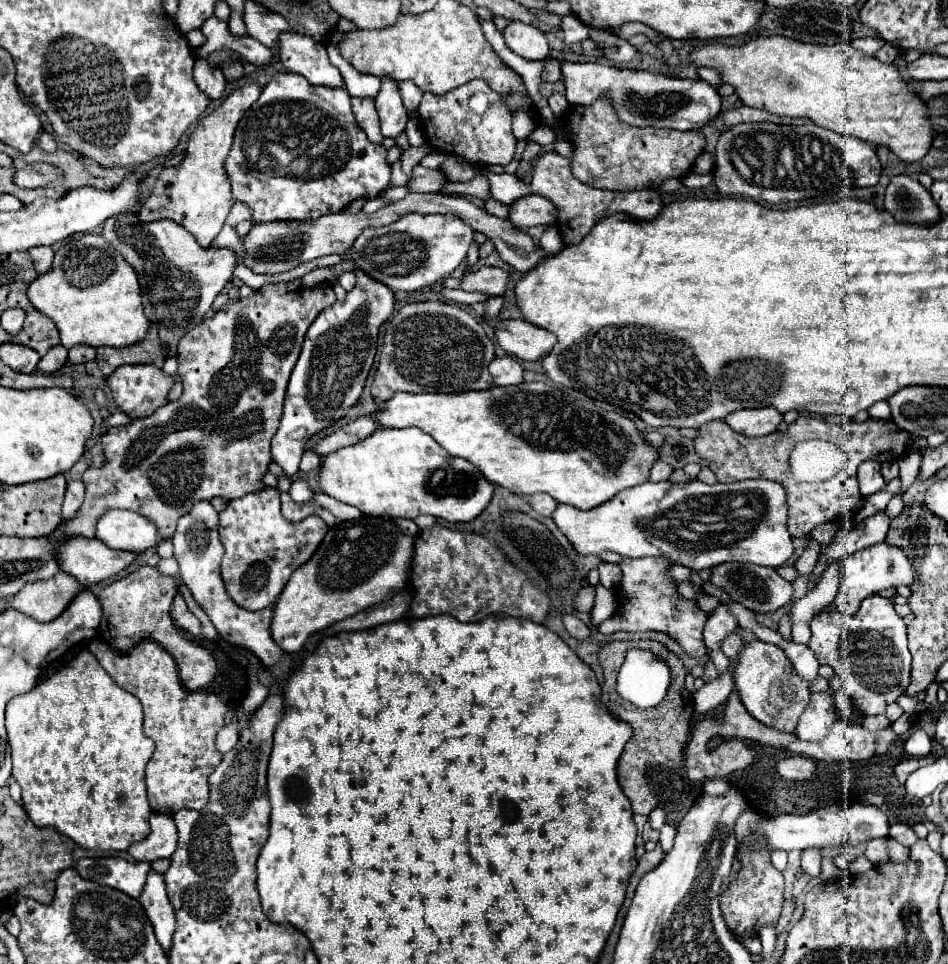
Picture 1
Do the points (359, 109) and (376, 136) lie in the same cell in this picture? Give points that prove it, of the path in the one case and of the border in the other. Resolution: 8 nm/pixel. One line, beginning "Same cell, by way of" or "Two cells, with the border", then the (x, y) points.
Same cell, by way of (365, 111)

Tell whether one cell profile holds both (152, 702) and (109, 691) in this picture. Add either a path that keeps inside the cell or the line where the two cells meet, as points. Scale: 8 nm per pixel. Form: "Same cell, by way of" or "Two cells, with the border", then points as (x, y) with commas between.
Two cells, with the border (101, 665), (123, 690), (130, 692), (138, 698), (138, 701), (142, 704), (144, 714), (143, 728)

